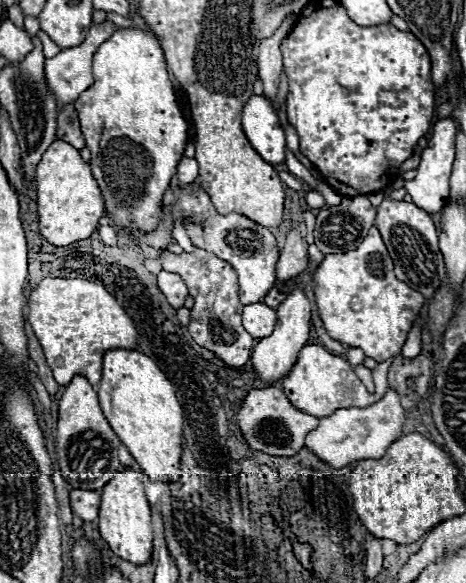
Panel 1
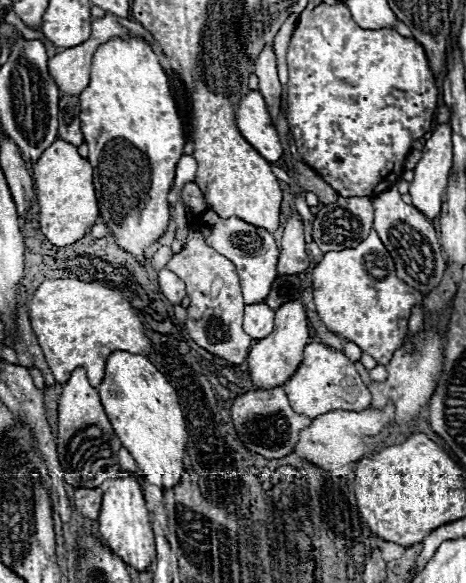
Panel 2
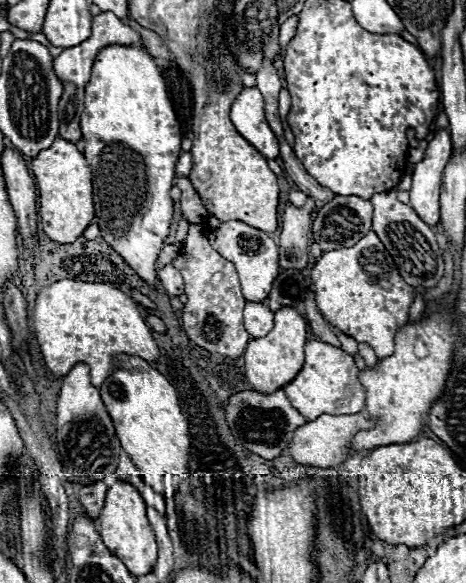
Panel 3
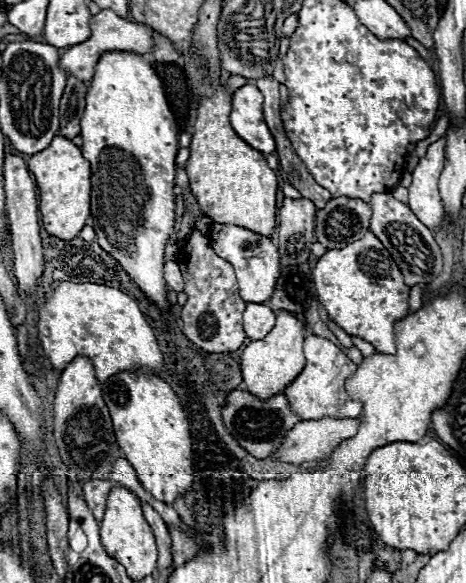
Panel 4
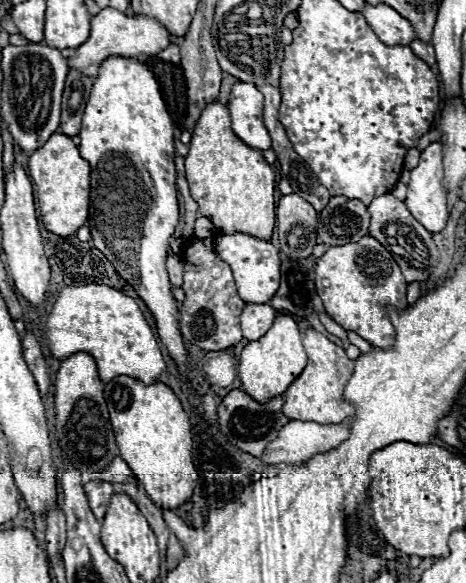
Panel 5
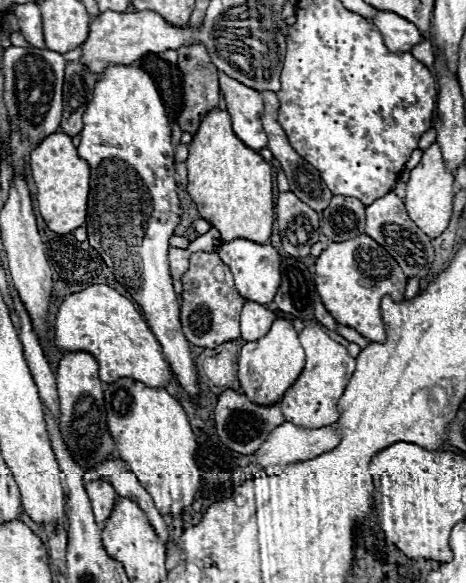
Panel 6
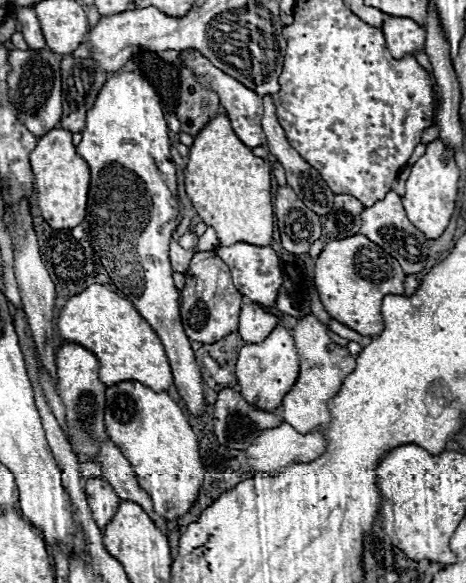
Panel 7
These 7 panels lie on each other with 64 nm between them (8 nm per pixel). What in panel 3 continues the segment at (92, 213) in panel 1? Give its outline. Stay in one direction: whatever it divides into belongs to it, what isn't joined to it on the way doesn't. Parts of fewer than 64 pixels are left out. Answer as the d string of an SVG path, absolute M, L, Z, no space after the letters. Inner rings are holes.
M58 138L50 148L42 150L38 158L32 160L32 172L36 178L39 202L39 219L46 236L58 244L72 244L82 236L94 218L92 202L92 172L78 148Z

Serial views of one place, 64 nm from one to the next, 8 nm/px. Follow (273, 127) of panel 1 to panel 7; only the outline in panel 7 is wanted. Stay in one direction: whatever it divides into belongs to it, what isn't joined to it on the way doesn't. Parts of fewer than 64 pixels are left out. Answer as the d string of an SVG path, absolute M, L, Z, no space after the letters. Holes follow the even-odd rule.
M198 52L186 54L186 56L184 56L184 64L186 64L188 68L192 68L194 74L200 76L200 80L202 80L202 84L206 84L206 88L214 88L214 92L218 92L220 102L222 102L222 106L226 108L226 114L228 114L228 118L230 118L230 122L232 122L232 128L234 128L236 136L238 136L248 148L258 148L258 146L262 146L262 144L266 142L266 136L264 136L262 126L260 126L260 120L262 120L262 98L260 98L254 90L246 88L244 84L240 84L240 82L234 80L232 76L226 76L222 70L218 70L216 66L212 66L210 60L206 60L206 58L204 58L202 54L198 54Z

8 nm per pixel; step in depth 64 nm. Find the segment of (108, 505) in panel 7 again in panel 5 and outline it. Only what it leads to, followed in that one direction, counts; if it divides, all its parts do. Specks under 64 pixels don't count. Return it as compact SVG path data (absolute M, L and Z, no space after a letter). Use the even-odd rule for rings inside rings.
M90 480L90 482L84 484L84 490L86 490L86 496L88 496L88 502L90 502L90 508L92 508L94 516L98 520L102 520L106 510L108 510L110 496L114 494L114 486L110 482Z

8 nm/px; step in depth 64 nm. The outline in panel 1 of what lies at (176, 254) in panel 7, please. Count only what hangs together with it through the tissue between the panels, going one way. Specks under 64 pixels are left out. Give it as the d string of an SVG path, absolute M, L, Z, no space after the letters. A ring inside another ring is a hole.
M158 272L158 286L160 290L164 292L166 300L178 310L178 308L184 308L184 300L188 298L188 288L184 284L184 280L174 274L174 272Z

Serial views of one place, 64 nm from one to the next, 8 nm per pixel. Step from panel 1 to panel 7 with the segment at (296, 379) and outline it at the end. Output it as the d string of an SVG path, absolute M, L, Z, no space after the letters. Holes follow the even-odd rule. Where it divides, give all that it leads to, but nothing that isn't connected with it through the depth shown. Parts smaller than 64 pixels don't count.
M314 314L300 318L296 328L292 330L292 336L300 352L300 376L292 390L284 396L280 412L284 422L294 424L298 432L312 432L318 426L332 422L328 404L338 394L344 378L354 370L356 358L350 356L350 352L344 346L330 340L328 328L322 322L318 322Z

